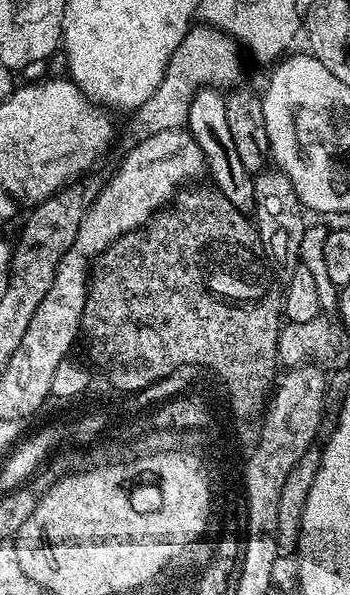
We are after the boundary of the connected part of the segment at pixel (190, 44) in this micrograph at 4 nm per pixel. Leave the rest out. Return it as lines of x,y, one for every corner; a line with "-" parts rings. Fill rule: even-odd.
206,23
196,24
187,30
185,39
181,39
181,43
177,47
177,51
171,57
169,67
165,71
165,75
161,79
161,83
157,87
157,91
149,99
145,99
145,103
141,103
141,107
134,110
131,121
131,129
122,130
121,141
123,137
124,150
131,149
134,145
140,145
145,139
149,139
153,135
157,135
166,129
181,129
187,124
187,116
189,115
189,103
191,96
197,92
200,87
210,87
220,91
230,90
232,87
240,84
239,76
243,73
243,57
241,46
238,41
234,41
228,33
222,33
220,29
212,29

